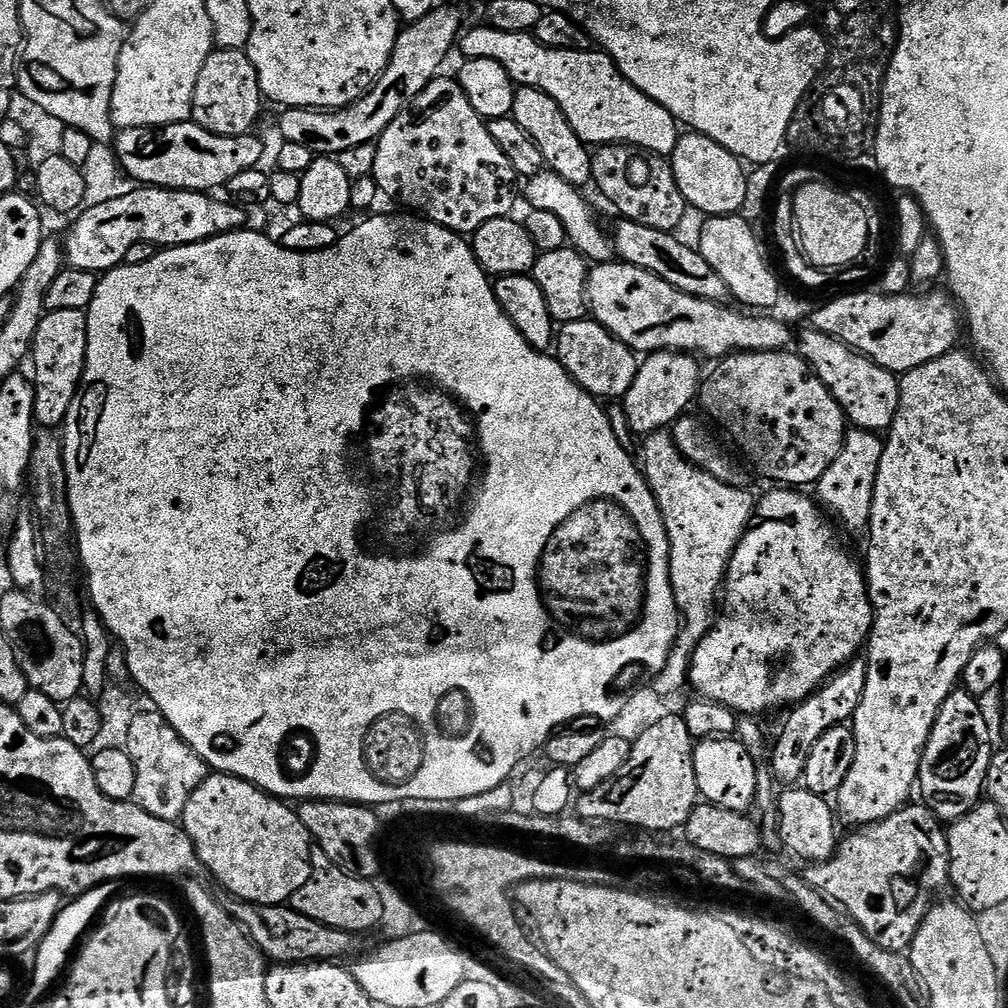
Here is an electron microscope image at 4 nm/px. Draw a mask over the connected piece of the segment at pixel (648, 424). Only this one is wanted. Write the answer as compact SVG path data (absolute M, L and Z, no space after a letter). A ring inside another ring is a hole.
M653 352L643 357L637 367L634 386L622 398L629 426L637 437L667 429L685 415L698 396L702 383L701 361L686 352Z

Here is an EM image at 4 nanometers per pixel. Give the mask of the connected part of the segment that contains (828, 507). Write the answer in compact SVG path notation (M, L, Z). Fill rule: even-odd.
M849 427L844 433L844 445L838 458L834 458L834 462L830 462L830 466L824 471L822 478L816 481L814 485L815 499L821 509L841 529L844 527L848 532L860 533L867 529L872 513L874 486L878 478L878 466L882 462L883 449L884 440L877 433Z

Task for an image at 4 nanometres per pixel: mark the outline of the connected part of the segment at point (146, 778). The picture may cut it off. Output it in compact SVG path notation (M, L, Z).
M158 710L137 711L130 722L125 751L131 756L138 779L133 801L156 818L175 823L181 819L192 793L205 781L210 769Z

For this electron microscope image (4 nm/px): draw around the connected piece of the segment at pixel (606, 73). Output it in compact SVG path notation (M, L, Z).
M487 26L472 28L458 40L467 59L490 58L510 74L513 84L537 88L550 94L570 122L574 134L589 146L630 144L645 154L671 157L682 134L678 121L658 102L638 90L622 75L616 61L603 50L576 51L572 48L547 48L531 32L506 34Z

